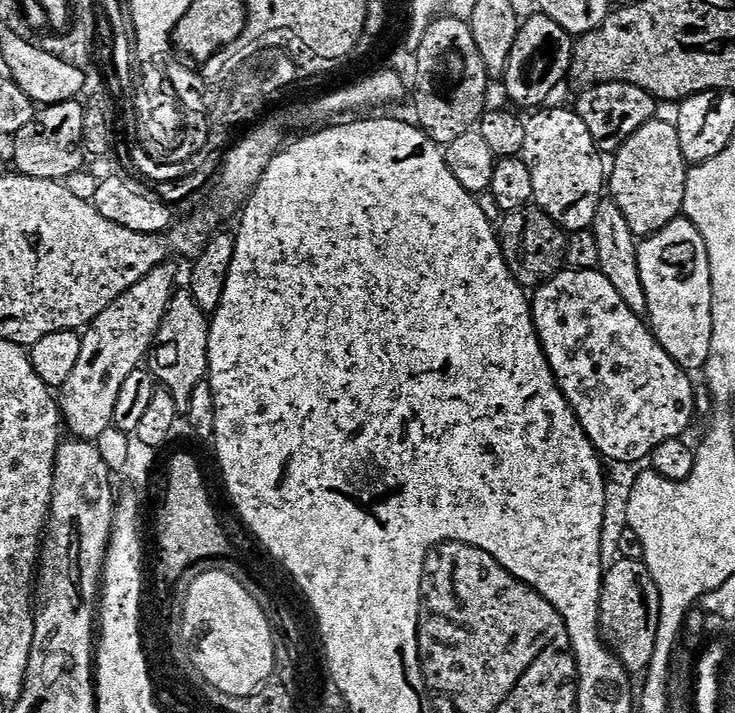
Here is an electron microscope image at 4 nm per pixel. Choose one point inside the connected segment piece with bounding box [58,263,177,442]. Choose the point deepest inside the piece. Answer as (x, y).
(116, 344)

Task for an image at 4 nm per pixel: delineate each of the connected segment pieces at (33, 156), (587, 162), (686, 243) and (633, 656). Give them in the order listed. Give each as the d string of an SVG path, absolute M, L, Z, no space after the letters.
M79 99L67 100L61 104L45 104L37 111L35 118L26 122L22 130L18 130L12 144L12 160L16 163L15 171L30 178L46 178L47 180L67 181L86 161L84 139L82 138L83 103Z
M545 107L531 113L526 120L526 146L522 159L526 162L526 170L530 170L530 179L534 181L532 199L535 207L547 214L565 233L582 232L591 229L602 197L606 192L606 164L603 164L602 153L597 148L594 138L590 138L590 130L586 130L586 122L571 107Z
M677 218L652 236L643 237L638 245L638 270L645 287L652 333L679 368L689 374L699 373L710 358L710 338L714 334L712 275L706 242L687 218Z
M617 559L617 564L607 569L600 591L600 630L612 653L624 663L630 674L647 673L650 658L654 658L654 641L658 638L658 618L660 617L660 595L658 586L643 560Z

